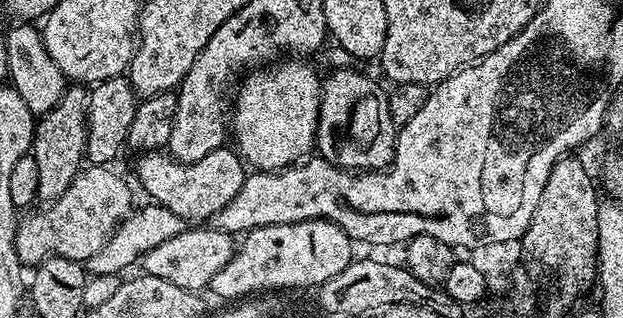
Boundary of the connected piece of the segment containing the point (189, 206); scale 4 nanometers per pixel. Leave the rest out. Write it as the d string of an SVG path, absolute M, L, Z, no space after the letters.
M224 146L213 150L213 154L205 154L192 164L183 164L180 160L172 160L170 155L162 151L149 152L142 157L139 164L139 180L154 203L173 210L185 222L207 222L219 210L225 210L229 202L241 190L245 165L238 153Z

